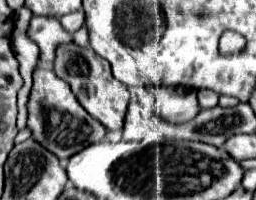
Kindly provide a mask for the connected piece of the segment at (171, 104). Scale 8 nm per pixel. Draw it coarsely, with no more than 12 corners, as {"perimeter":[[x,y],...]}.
{"perimeter":[[159,87],[155,113],[169,123],[199,113],[197,91]]}

